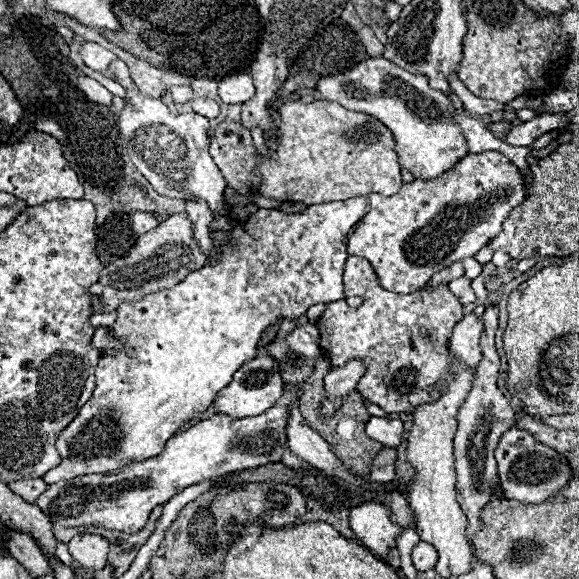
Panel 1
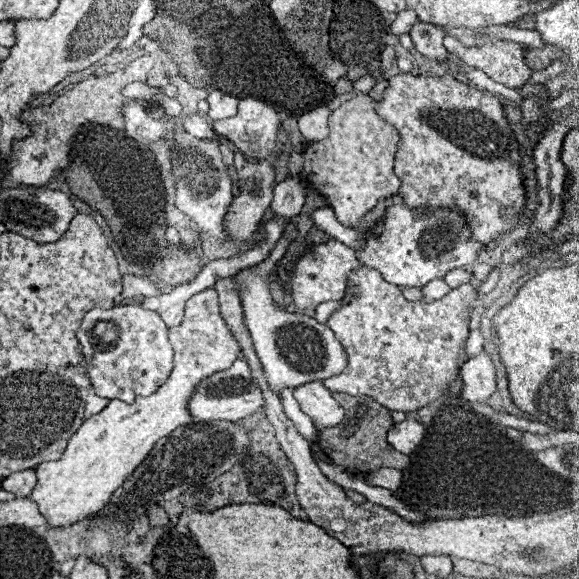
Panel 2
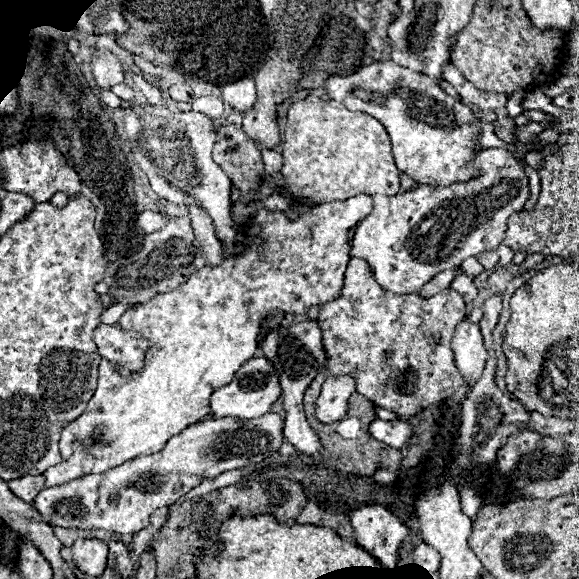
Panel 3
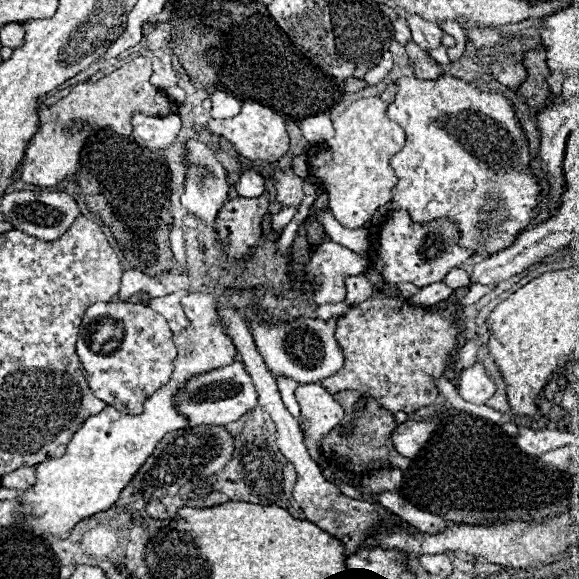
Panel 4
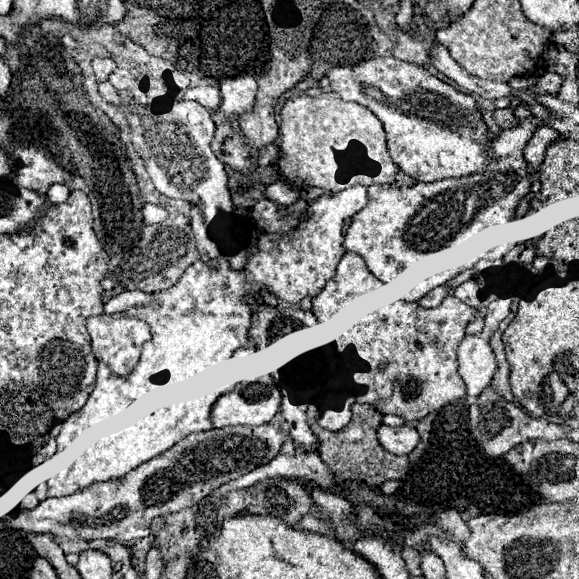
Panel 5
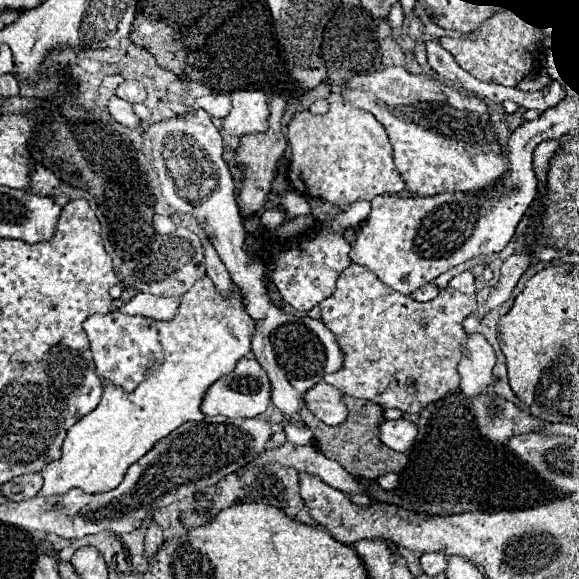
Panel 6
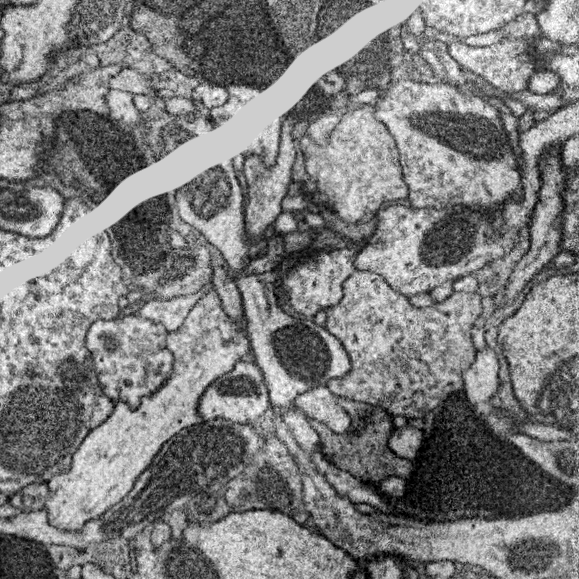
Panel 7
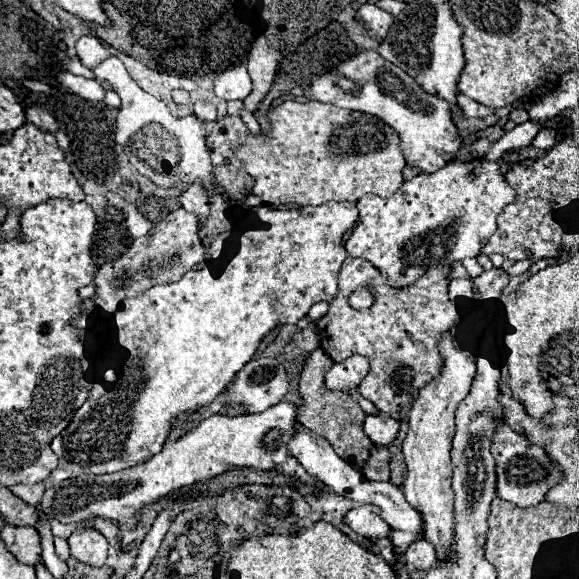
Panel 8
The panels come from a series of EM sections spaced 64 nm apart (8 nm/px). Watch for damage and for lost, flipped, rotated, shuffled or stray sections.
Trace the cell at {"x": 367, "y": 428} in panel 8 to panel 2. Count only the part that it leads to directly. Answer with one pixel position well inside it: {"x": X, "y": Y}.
{"x": 405, "y": 437}

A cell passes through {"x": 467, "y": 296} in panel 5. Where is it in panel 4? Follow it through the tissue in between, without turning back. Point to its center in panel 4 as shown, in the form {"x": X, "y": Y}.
{"x": 457, "y": 279}

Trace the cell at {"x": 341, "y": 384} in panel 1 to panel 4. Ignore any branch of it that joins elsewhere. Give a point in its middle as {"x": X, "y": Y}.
{"x": 323, "y": 413}

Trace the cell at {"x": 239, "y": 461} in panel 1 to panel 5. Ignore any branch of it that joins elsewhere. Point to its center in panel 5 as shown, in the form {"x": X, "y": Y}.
{"x": 123, "y": 509}

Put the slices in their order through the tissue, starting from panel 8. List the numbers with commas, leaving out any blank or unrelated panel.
8, 1, 3, 5, 6, 7, 2, 4

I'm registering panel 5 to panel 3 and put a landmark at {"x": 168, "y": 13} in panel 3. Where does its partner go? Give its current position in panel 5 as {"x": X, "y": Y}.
{"x": 162, "y": 2}

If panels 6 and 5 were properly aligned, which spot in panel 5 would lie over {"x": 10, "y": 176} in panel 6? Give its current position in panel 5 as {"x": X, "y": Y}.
{"x": 6, "y": 169}

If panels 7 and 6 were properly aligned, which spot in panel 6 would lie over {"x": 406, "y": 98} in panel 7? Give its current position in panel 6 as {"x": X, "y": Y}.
{"x": 399, "y": 89}

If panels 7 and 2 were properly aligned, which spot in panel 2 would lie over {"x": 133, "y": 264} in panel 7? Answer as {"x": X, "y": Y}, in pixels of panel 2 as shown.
{"x": 126, "y": 255}

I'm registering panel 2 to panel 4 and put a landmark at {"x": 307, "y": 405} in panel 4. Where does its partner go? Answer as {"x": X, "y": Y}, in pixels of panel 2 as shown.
{"x": 307, "y": 405}

